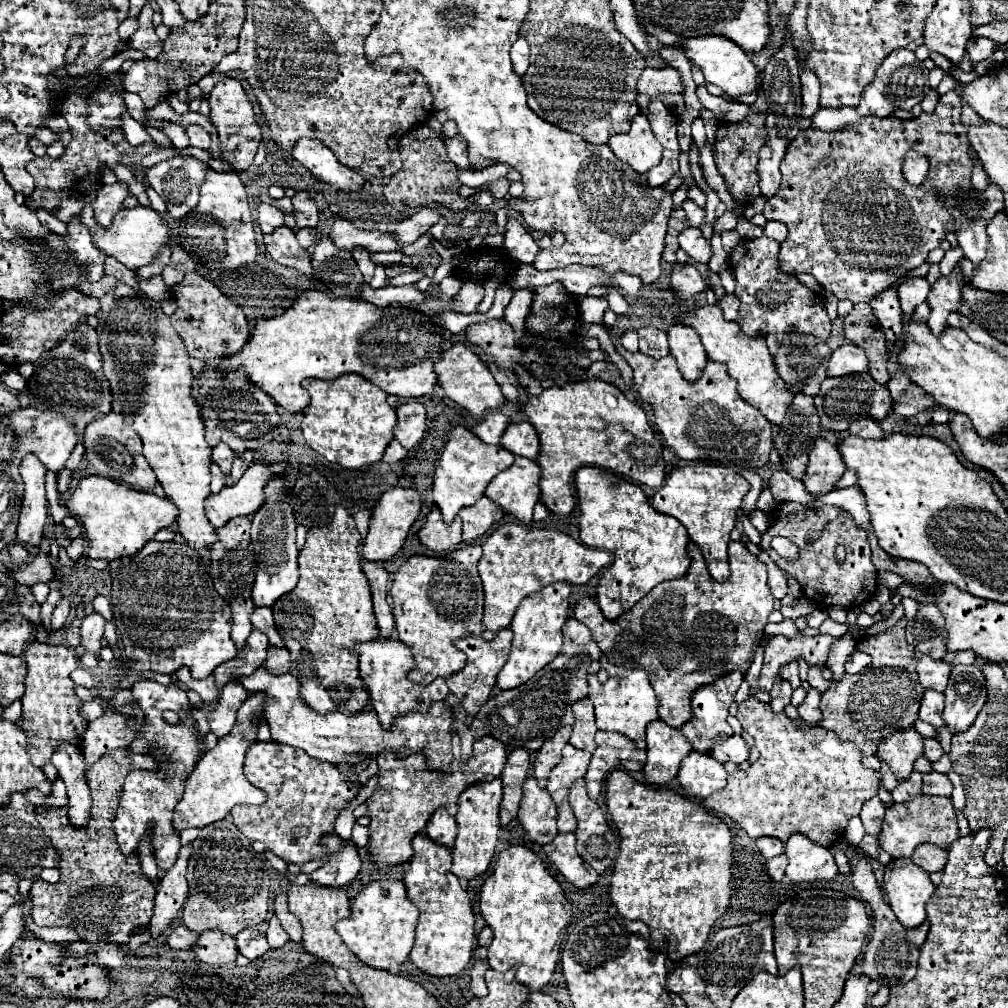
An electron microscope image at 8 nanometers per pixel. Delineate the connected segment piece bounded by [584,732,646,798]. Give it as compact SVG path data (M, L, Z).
M596 732L596 750L592 754L588 772L584 776L588 796L596 798L608 778L610 770L642 770L646 752L618 732Z

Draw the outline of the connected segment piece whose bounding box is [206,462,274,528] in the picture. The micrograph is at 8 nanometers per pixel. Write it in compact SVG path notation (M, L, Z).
M254 462L236 484L224 486L218 494L210 494L206 500L206 516L210 524L222 528L236 516L254 514L264 502L262 488L272 474L274 472L270 472L266 464Z

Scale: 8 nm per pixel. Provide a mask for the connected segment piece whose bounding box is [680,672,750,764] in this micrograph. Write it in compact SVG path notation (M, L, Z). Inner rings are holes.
M732 672L732 674L726 674L724 678L720 678L720 682L714 682L712 686L700 688L692 696L692 718L680 728L680 732L690 740L694 750L698 750L702 754L708 754L722 764L724 762L740 764L740 762L746 762L748 756L750 756L750 748L744 742L744 738L734 734L734 730L726 722L728 706L734 702L734 696L736 696L742 680L744 680L742 672Z

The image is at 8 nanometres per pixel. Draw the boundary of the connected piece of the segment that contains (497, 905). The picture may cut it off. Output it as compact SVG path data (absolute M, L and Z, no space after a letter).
M512 844L506 850L502 850L496 858L494 872L486 878L482 892L480 892L480 912L486 920L486 924L494 932L492 946L488 948L488 964L490 968L496 968L500 972L508 968L516 968L516 980L532 990L540 990L548 980L552 978L558 958L560 958L560 944L564 938L564 932L570 924L568 918L568 900L560 888L560 884L548 874L542 860L526 846Z

